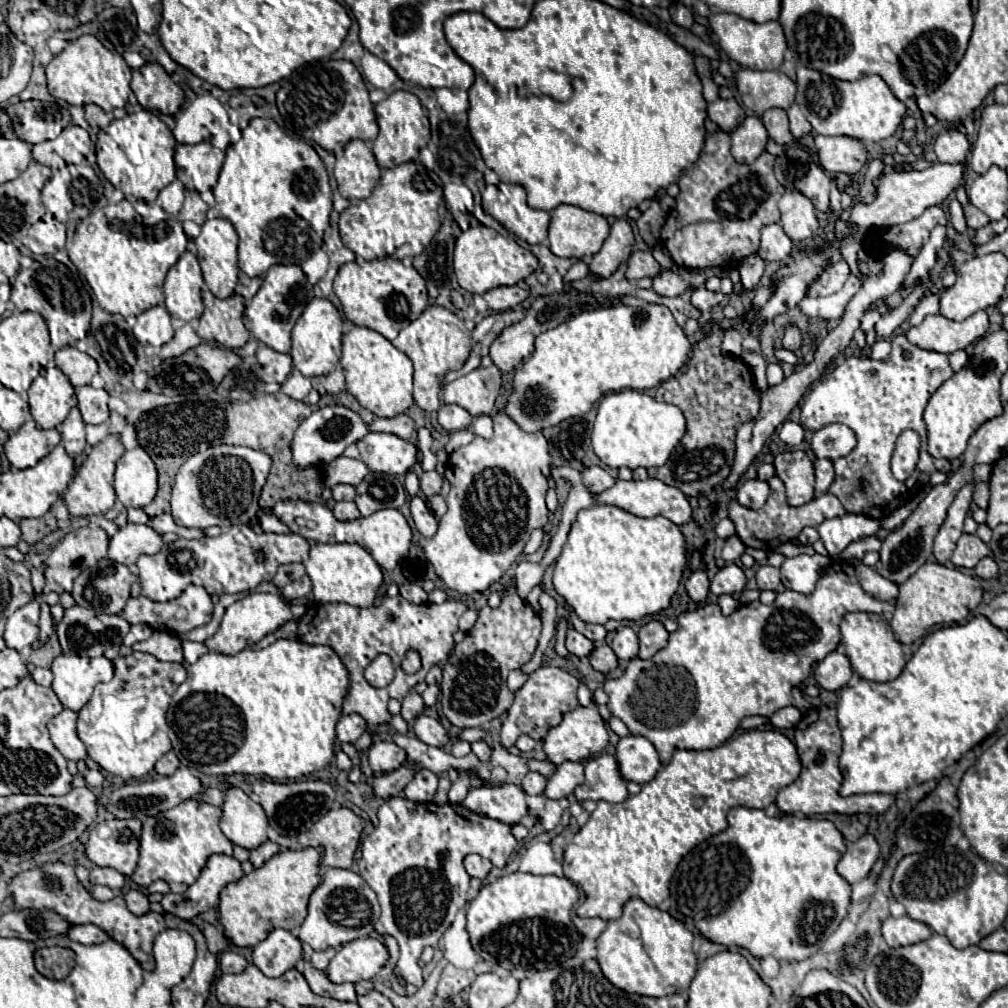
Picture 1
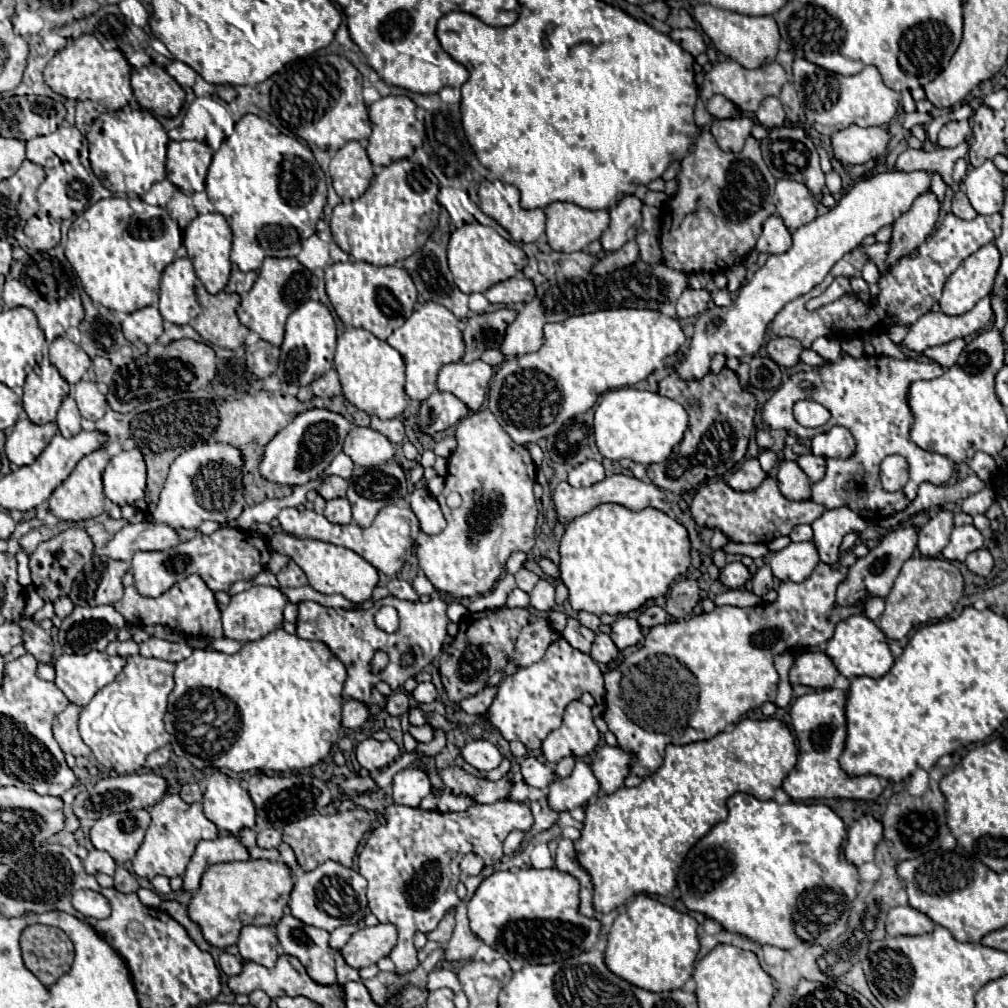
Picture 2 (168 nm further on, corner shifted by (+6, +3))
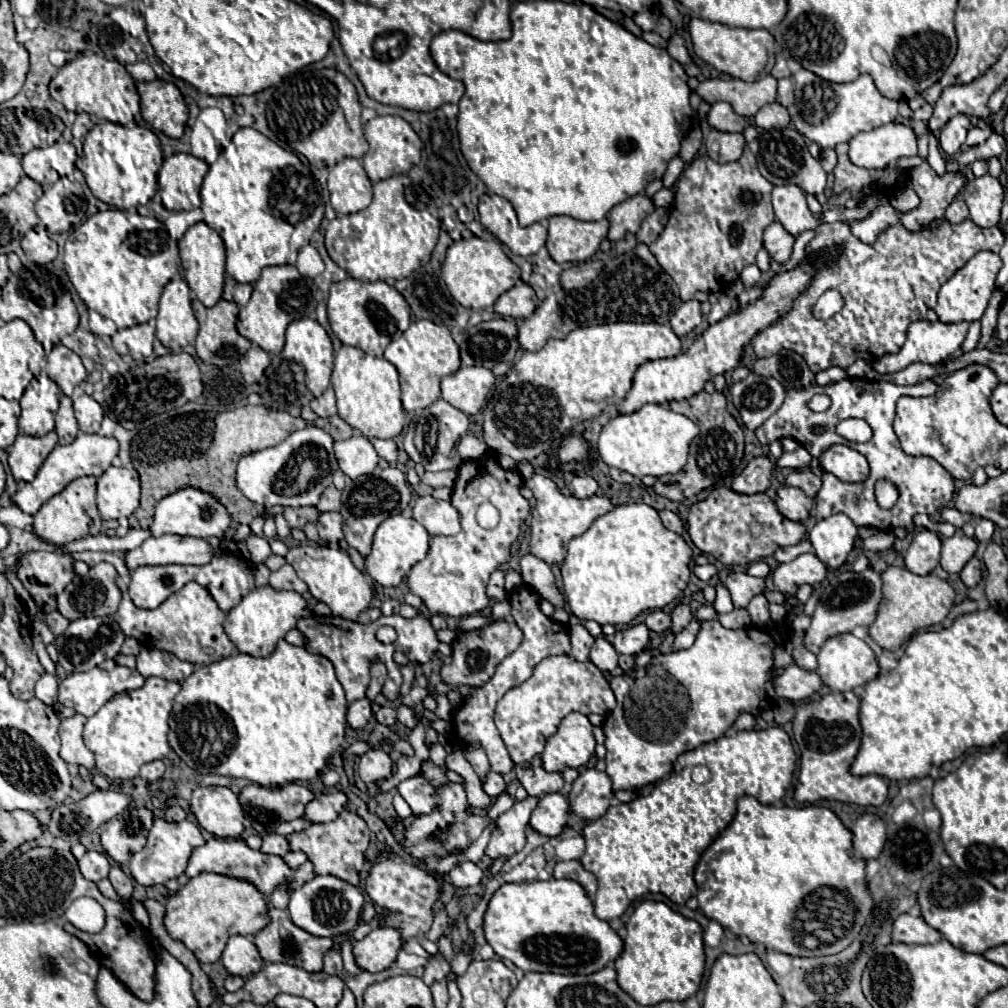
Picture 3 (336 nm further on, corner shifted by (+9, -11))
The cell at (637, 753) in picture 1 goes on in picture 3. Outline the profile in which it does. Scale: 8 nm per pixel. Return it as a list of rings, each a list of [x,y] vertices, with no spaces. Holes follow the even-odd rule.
[[[589,768],[579,774],[567,794],[569,812],[585,822],[601,818],[613,798],[611,778],[605,772]]]

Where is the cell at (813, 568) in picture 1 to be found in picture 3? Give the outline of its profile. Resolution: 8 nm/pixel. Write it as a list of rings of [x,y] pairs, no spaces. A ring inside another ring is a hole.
[[[801,554],[799,558],[795,558],[793,562],[787,562],[787,564],[779,564],[777,570],[773,570],[773,582],[775,582],[775,588],[783,594],[795,594],[799,586],[803,584],[819,584],[823,582],[827,576],[827,566],[815,556],[815,554]]]

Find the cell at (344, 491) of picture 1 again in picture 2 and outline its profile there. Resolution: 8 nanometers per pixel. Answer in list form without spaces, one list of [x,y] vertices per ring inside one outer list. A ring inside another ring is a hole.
[[[330,476],[322,482],[322,486],[318,488],[318,494],[324,498],[324,500],[332,500],[332,498],[344,498],[346,496],[346,486],[348,482],[344,478],[338,478],[338,476]]]

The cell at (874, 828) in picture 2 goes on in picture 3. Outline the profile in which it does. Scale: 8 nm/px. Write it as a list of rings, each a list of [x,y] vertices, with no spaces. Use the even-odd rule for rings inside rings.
[[[863,814],[853,824],[855,854],[863,860],[877,858],[885,844],[885,822],[877,814]]]

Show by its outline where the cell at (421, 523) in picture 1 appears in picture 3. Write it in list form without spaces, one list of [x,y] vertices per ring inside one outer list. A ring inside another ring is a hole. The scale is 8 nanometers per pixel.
[[[421,496],[413,506],[413,518],[421,526],[425,526],[425,530],[431,536],[437,536],[437,534],[451,536],[459,532],[459,512],[455,512],[455,506],[451,504],[451,500]]]

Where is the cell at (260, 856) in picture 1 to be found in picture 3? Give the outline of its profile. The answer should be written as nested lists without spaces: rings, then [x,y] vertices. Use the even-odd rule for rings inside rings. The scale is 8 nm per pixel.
[[[263,836],[263,846],[261,850],[265,854],[277,854],[277,856],[285,856],[289,852],[289,844],[285,836]]]

